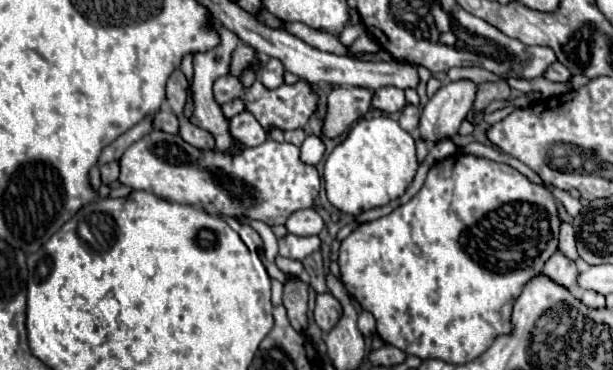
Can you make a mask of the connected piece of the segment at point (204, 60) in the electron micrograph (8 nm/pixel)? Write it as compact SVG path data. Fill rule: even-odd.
M211 20L209 26L217 30L221 42L219 42L219 46L215 46L209 52L193 54L193 80L191 80L191 88L189 88L191 90L191 100L193 100L193 116L189 118L189 122L199 126L199 128L209 130L211 134L215 134L217 148L229 148L229 144L233 144L235 140L231 138L231 134L227 130L227 120L221 120L221 108L213 98L213 82L219 76L225 76L229 72L229 56L233 52L233 44L237 44L237 36L235 36L235 32L229 32L227 28L217 24L215 20Z

